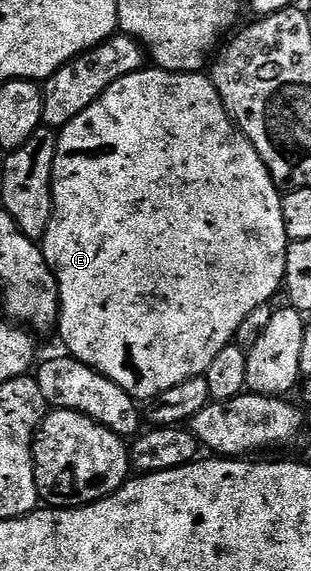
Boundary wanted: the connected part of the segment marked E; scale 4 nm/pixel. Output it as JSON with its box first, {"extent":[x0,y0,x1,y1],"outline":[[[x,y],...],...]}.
{"extent":[40,66,288,402],"outline":[[[147,66],[140,72],[133,72],[108,86],[88,110],[76,114],[72,122],[65,124],[57,133],[56,139],[58,145],[54,151],[54,169],[52,170],[52,179],[50,179],[50,195],[52,197],[52,215],[48,222],[48,230],[44,238],[40,241],[42,257],[50,265],[50,270],[54,274],[54,280],[58,283],[58,322],[56,325],[57,335],[62,335],[62,340],[66,343],[65,351],[73,359],[79,360],[81,364],[87,364],[90,368],[95,368],[101,376],[107,376],[116,386],[120,386],[128,395],[133,396],[135,401],[149,402],[158,396],[164,390],[172,390],[172,386],[180,386],[180,382],[188,382],[197,376],[205,377],[208,366],[212,366],[212,358],[224,350],[226,344],[231,343],[237,337],[240,322],[252,314],[252,310],[269,305],[270,299],[274,295],[279,295],[280,289],[284,284],[285,261],[284,255],[288,247],[286,231],[284,230],[281,197],[279,185],[274,183],[270,177],[269,170],[264,166],[264,162],[256,154],[256,150],[251,144],[246,143],[241,132],[238,131],[226,108],[222,104],[220,94],[216,90],[213,79],[209,75],[199,74],[198,72],[168,72],[157,66]]]}

